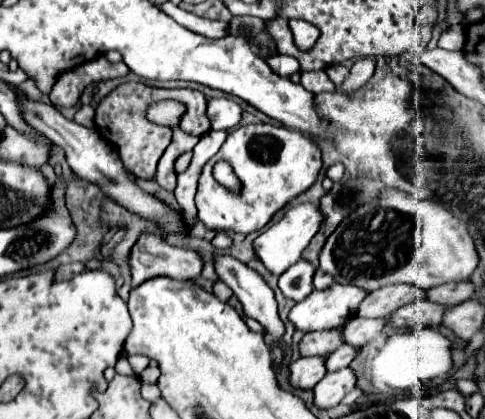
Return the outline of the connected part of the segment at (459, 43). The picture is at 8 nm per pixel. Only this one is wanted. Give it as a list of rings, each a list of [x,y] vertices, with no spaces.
[[[450,25],[438,39],[438,47],[452,49],[452,51],[462,51],[464,43],[466,43],[464,25]]]

